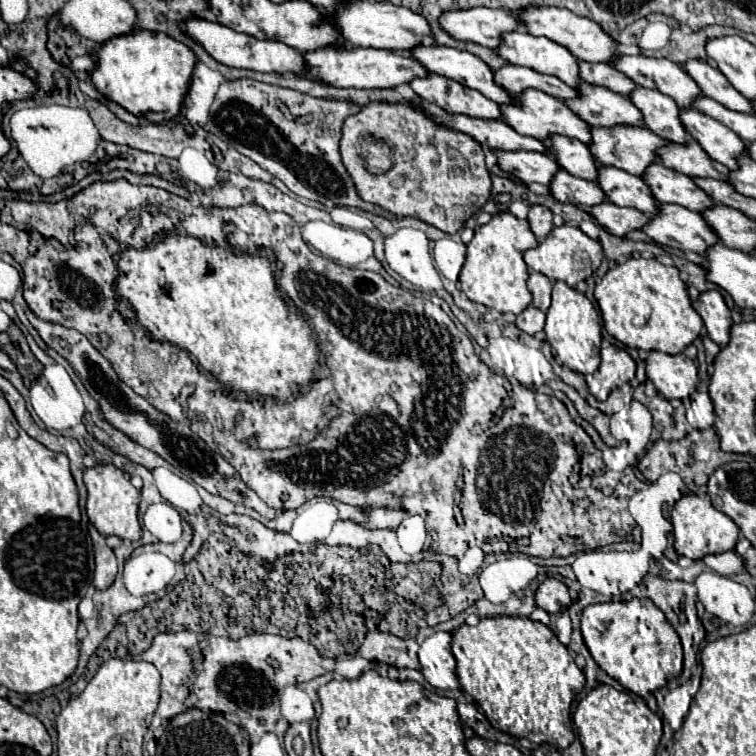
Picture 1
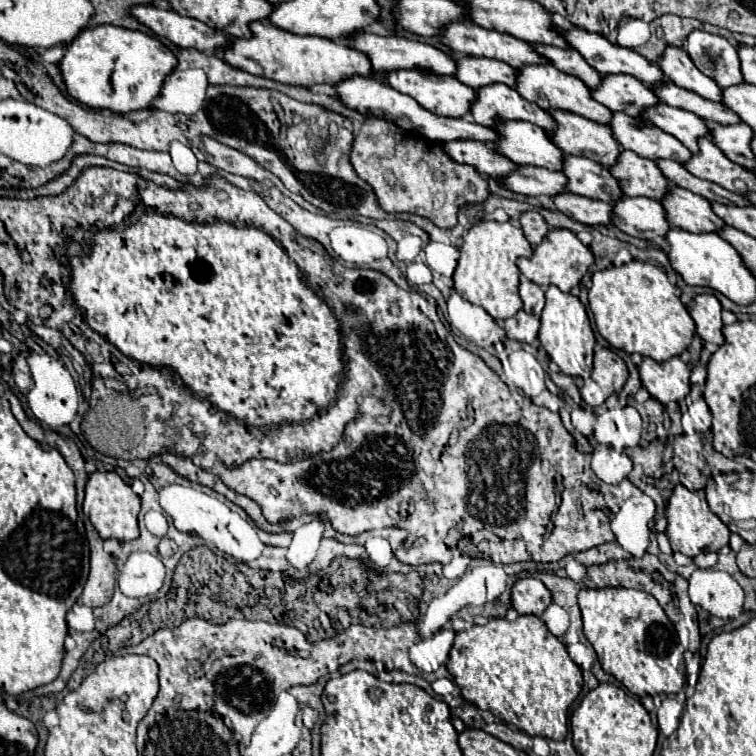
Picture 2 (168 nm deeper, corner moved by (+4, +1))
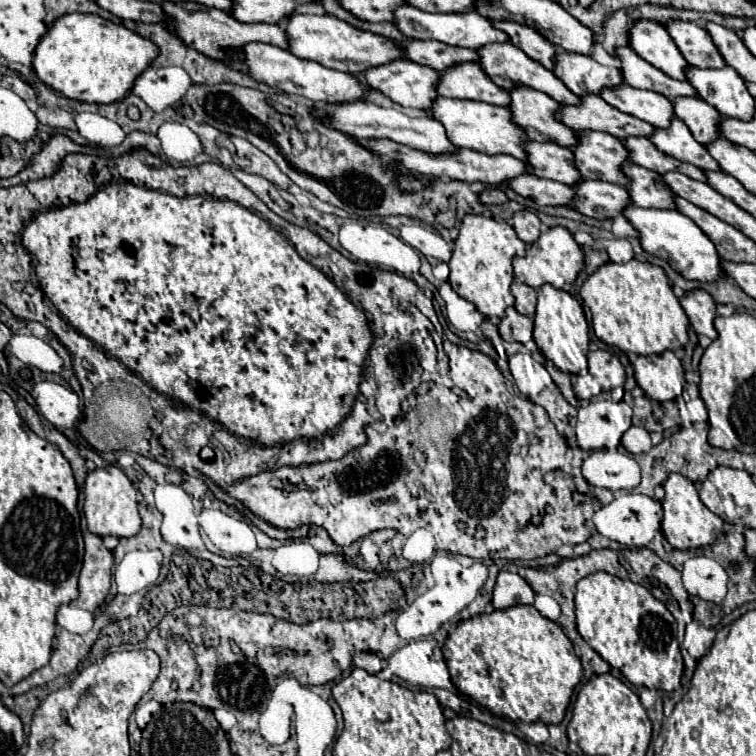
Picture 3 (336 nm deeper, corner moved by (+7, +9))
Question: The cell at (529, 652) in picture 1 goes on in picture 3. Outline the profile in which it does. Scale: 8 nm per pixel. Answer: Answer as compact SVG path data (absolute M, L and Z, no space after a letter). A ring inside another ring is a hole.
M513 605L513 607L507 607L503 611L493 611L491 615L483 613L483 615L477 615L469 621L461 621L453 633L449 633L449 637L445 639L443 643L443 657L445 657L445 663L449 667L449 673L451 673L451 681L453 685L467 697L475 699L481 707L487 707L493 715L499 715L499 717L509 717L511 721L523 721L523 723L535 723L535 721L543 721L545 725L557 725L563 721L565 717L565 711L567 711L567 705L571 701L571 695L573 695L573 689L575 685L579 683L581 675L583 675L583 667L581 667L581 661L579 657L575 655L573 651L573 643L569 641L569 637L563 633L563 629L559 627L559 623L555 621L549 621L547 617L543 617L533 605Z

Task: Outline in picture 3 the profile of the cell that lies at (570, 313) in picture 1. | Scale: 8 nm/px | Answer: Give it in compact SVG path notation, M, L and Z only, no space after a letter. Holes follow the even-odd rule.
M543 285L539 289L533 341L543 351L543 355L555 363L555 367L563 373L583 375L587 373L587 347L589 347L589 325L583 313L583 307L565 291L559 291L551 285Z

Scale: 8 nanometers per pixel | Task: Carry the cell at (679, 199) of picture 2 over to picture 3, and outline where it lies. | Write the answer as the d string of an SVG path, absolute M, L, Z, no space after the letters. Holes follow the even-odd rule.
M623 163L621 171L629 179L627 191L633 205L645 207L645 209L647 207L675 209L675 203L673 203L675 195L667 189L667 185L663 185L663 181L659 181L659 175L655 171L649 171L631 163Z

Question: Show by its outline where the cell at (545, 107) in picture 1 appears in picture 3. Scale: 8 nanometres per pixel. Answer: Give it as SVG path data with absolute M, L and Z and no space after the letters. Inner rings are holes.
M457 63L445 71L439 73L437 93L441 97L453 97L453 99L471 99L471 101L483 101L489 105L507 107L507 91L499 89L485 73L479 69L477 63Z

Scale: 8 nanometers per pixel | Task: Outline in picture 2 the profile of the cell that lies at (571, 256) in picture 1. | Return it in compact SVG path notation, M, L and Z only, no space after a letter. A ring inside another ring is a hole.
M550 229L544 241L538 247L534 247L532 257L518 259L518 269L522 271L522 275L526 275L530 281L540 285L542 289L546 289L548 285L556 285L560 291L570 291L574 285L580 283L580 279L584 277L584 273L588 271L592 263L594 263L594 255L590 247L586 247L572 231Z

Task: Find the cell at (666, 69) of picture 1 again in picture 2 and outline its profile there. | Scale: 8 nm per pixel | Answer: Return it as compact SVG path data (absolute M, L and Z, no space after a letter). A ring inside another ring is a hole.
M556 27L556 29L562 31L564 37L566 37L566 41L570 41L570 45L572 45L594 69L598 69L598 73L602 73L602 75L626 73L626 75L638 77L642 83L646 83L646 85L650 85L650 87L658 87L658 85L662 85L662 83L668 81L666 75L664 75L664 71L662 71L656 63L648 61L646 57L642 57L640 53L636 53L636 51L632 51L632 49L626 49L626 47L620 47L620 45L614 45L614 43L606 41L602 35L590 33L590 31L580 29L580 27L574 27L574 29L570 29L570 31L564 31L564 29L560 29L560 27Z

